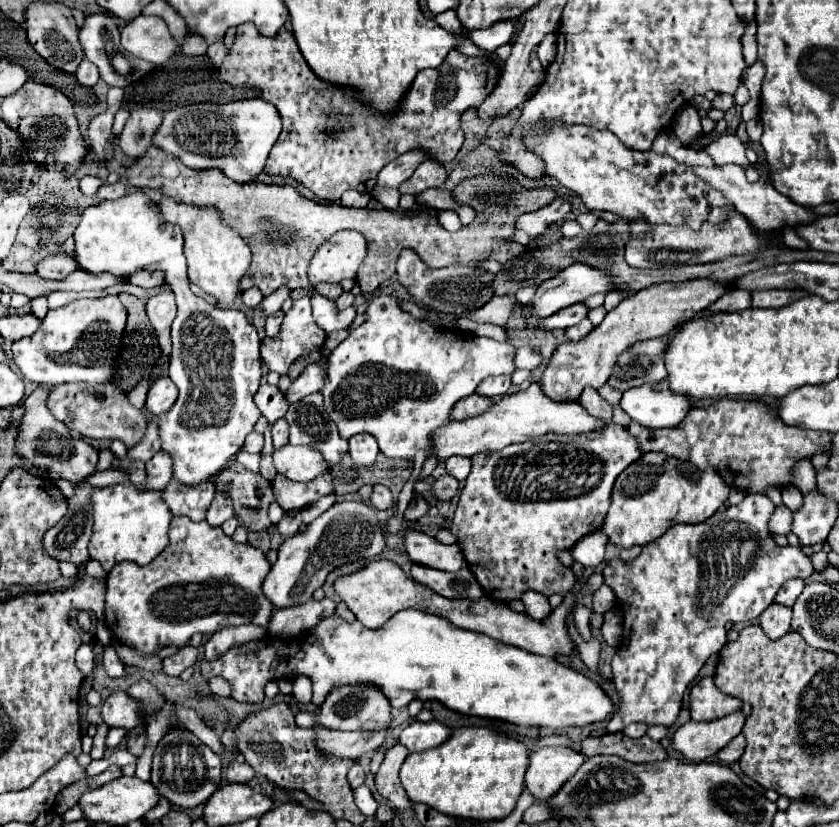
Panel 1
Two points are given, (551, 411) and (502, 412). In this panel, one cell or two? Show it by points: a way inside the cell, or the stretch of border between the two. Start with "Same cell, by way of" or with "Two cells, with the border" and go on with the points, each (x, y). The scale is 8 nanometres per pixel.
Same cell, by way of (524, 406)

